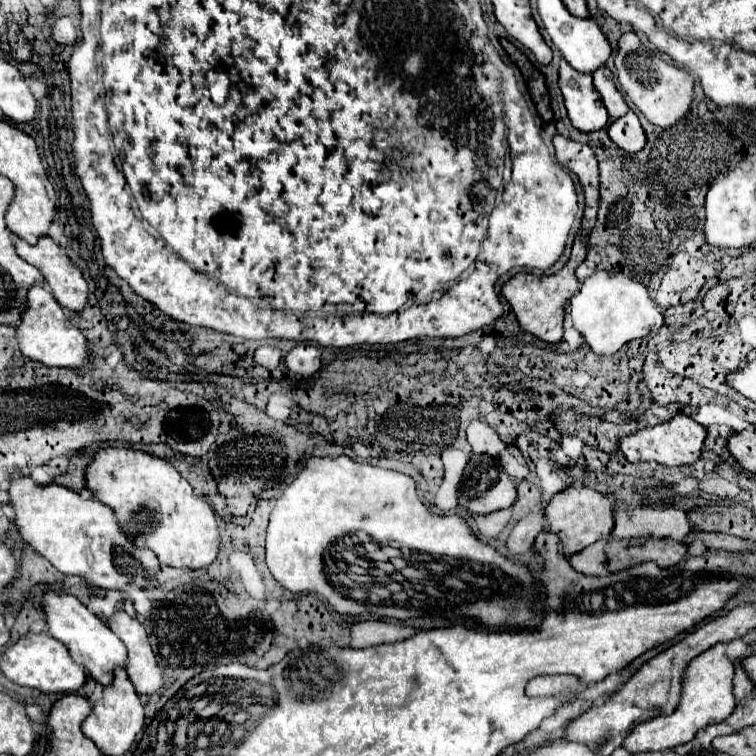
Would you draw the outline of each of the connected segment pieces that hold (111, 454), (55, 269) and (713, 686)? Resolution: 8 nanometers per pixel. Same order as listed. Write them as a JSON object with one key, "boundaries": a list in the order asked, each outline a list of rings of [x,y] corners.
{"boundaries":[[[[98,448],[94,452],[94,460],[84,468],[86,488],[92,490],[94,500],[104,502],[116,514],[120,528],[124,528],[126,536],[134,540],[138,548],[150,548],[156,558],[174,568],[204,568],[214,562],[218,554],[218,524],[212,512],[212,506],[194,496],[192,486],[180,476],[180,472],[166,460],[154,458],[136,448]]],[[[42,236],[34,246],[24,242],[24,240],[18,240],[14,244],[14,248],[16,248],[16,254],[20,258],[24,258],[28,264],[36,266],[42,272],[46,284],[50,286],[50,290],[52,290],[52,294],[54,294],[54,298],[58,300],[60,306],[66,306],[72,312],[80,312],[86,306],[86,302],[88,302],[88,284],[82,278],[82,272],[72,264],[72,260],[66,256],[66,252],[50,236]]],[[[726,644],[712,646],[710,650],[698,654],[698,658],[694,658],[694,662],[686,666],[686,674],[682,676],[682,694],[676,710],[670,716],[656,716],[652,720],[634,726],[630,736],[624,740],[622,748],[628,750],[630,754],[674,748],[690,742],[698,730],[726,720],[736,706],[732,694],[732,678],[734,678],[734,664],[726,658]]]]}

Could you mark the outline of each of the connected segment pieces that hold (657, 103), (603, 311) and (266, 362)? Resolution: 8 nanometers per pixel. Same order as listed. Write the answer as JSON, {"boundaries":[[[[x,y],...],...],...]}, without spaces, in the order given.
{"boundaries":[[[[632,32],[622,34],[618,46],[620,46],[620,50],[614,60],[616,70],[618,70],[618,80],[624,88],[624,92],[628,94],[628,98],[648,118],[648,122],[662,126],[662,128],[670,128],[680,118],[684,118],[692,104],[694,78],[688,72],[664,62],[654,52],[646,50],[644,44],[640,42],[640,38]]],[[[604,270],[586,278],[582,288],[570,298],[570,318],[574,328],[586,338],[596,354],[614,354],[624,344],[642,338],[664,324],[664,316],[640,282],[620,272],[610,274]]],[[[260,346],[256,352],[254,352],[254,362],[268,368],[268,370],[274,370],[278,364],[280,364],[280,350],[276,346]]]]}

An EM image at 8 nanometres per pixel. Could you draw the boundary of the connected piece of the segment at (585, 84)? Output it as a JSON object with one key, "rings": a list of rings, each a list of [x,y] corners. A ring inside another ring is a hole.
{"rings":[[[566,60],[560,62],[560,90],[568,110],[568,118],[580,132],[602,130],[608,122],[606,106],[594,90],[592,76],[574,70]]]}

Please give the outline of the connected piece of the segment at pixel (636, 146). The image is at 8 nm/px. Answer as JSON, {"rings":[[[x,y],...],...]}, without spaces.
{"rings":[[[628,112],[626,116],[618,118],[608,128],[608,134],[610,134],[612,142],[628,154],[636,154],[638,150],[642,150],[646,146],[644,130],[642,130],[642,126],[638,122],[638,116],[634,112]]]}

